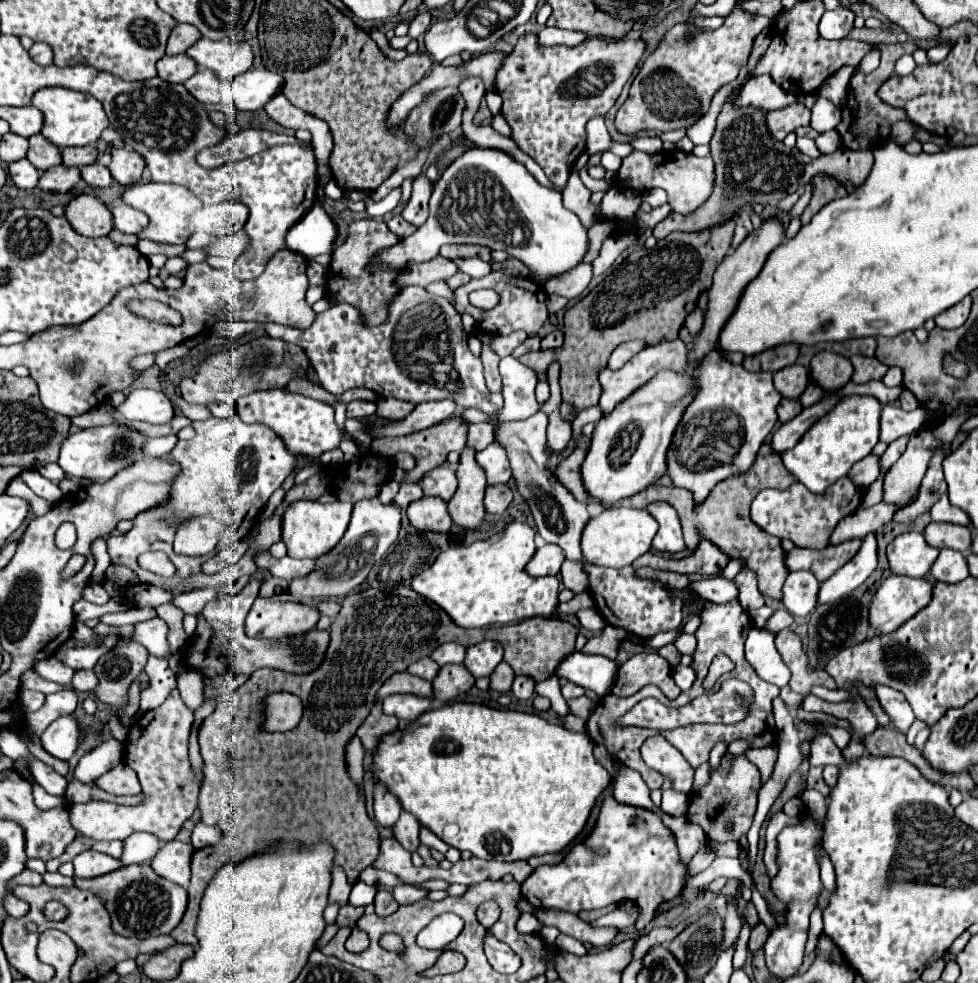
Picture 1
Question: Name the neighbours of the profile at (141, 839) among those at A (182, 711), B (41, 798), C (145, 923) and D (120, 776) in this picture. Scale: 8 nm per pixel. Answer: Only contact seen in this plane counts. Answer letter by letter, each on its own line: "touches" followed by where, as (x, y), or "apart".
A: touches (145, 832)
B: apart
C: touches (137, 863)
D: apart

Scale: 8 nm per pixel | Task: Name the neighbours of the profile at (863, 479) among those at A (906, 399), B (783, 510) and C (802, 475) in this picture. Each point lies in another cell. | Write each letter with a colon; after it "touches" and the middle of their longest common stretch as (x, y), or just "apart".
A: apart
B: touches (853, 483)
C: touches (856, 462)

